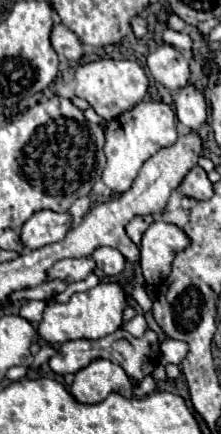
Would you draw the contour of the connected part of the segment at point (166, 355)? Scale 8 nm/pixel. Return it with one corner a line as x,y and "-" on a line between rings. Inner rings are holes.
166,338
160,344
160,364
180,364
184,360
188,352
188,344
184,340
174,340
174,338

